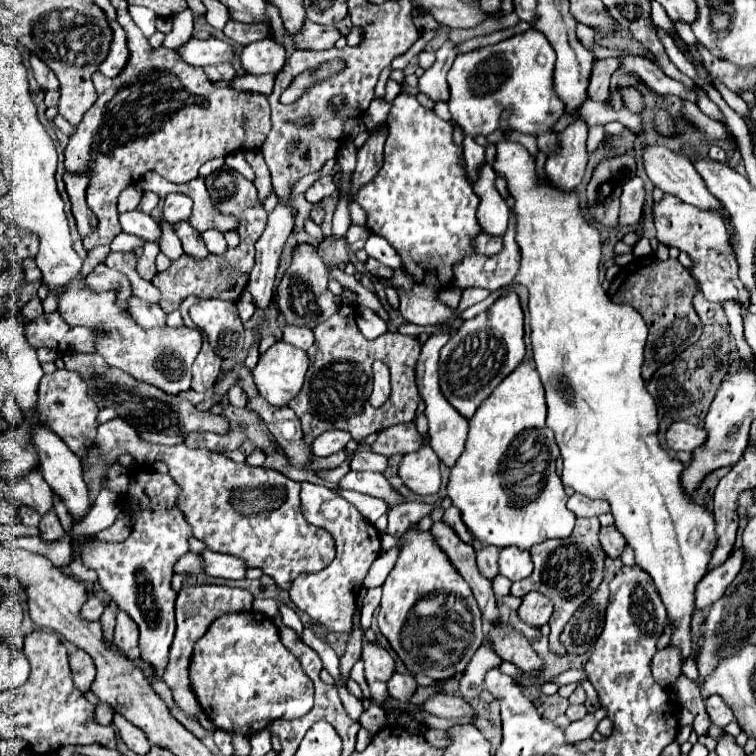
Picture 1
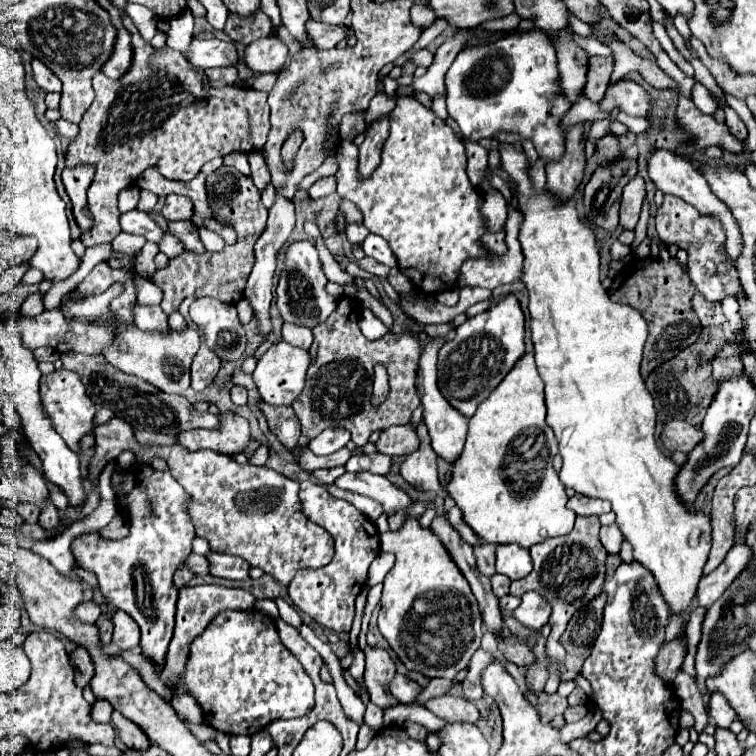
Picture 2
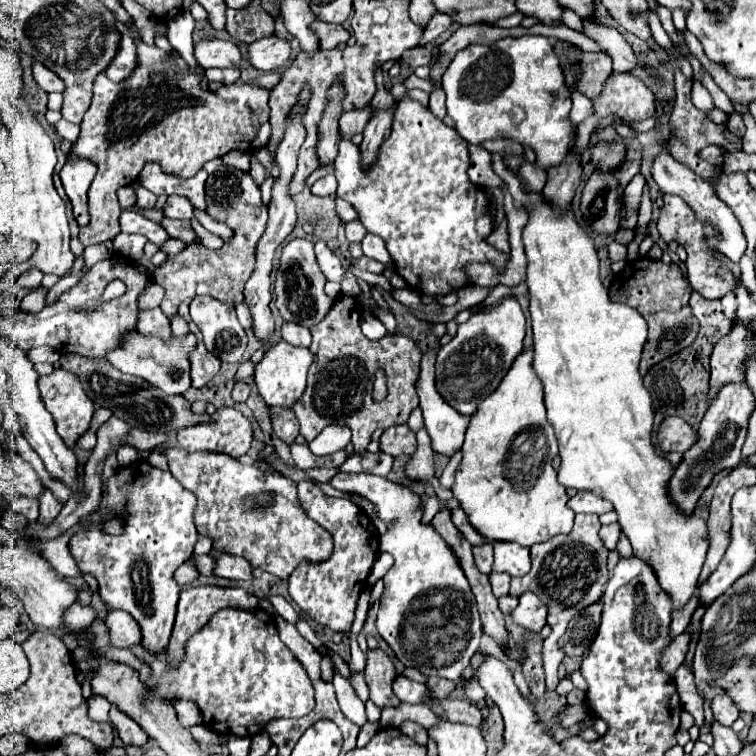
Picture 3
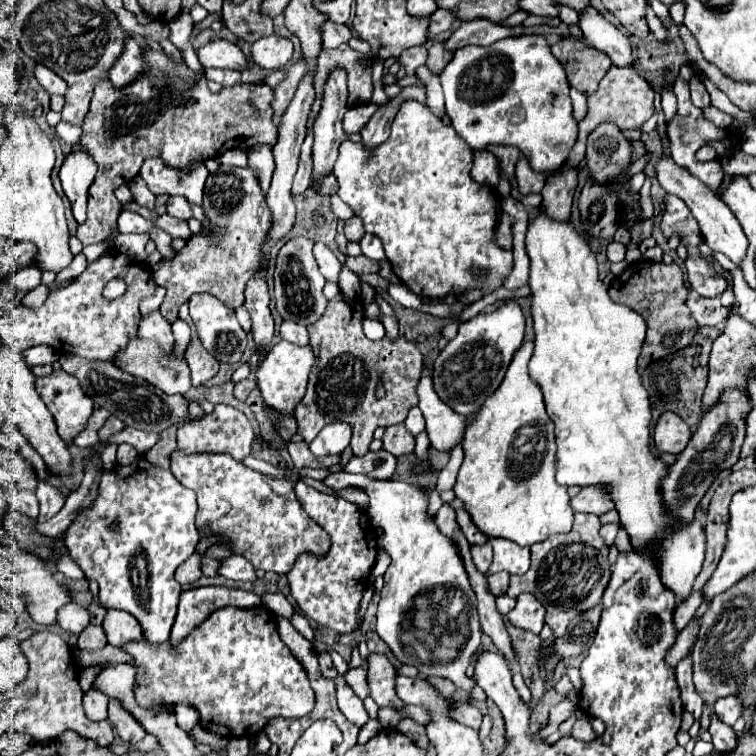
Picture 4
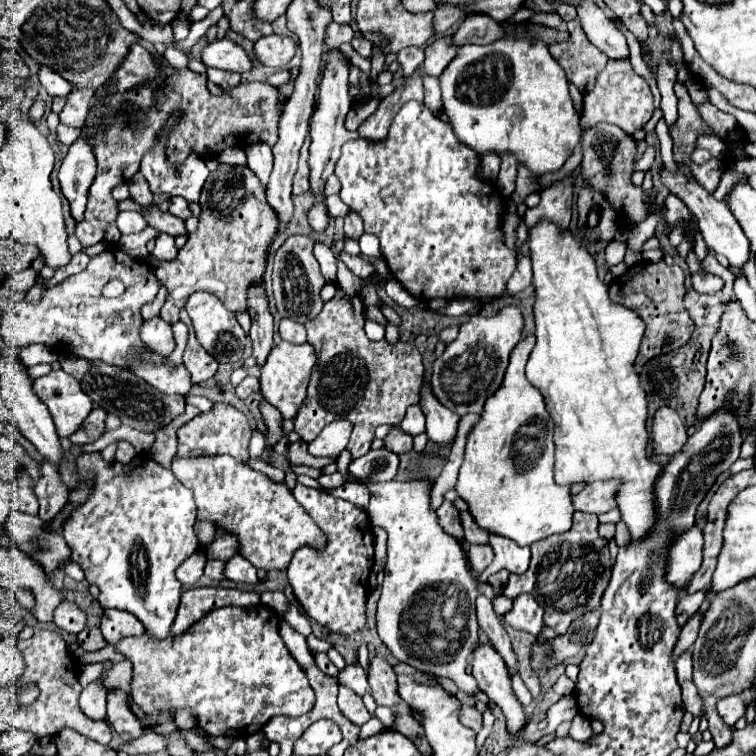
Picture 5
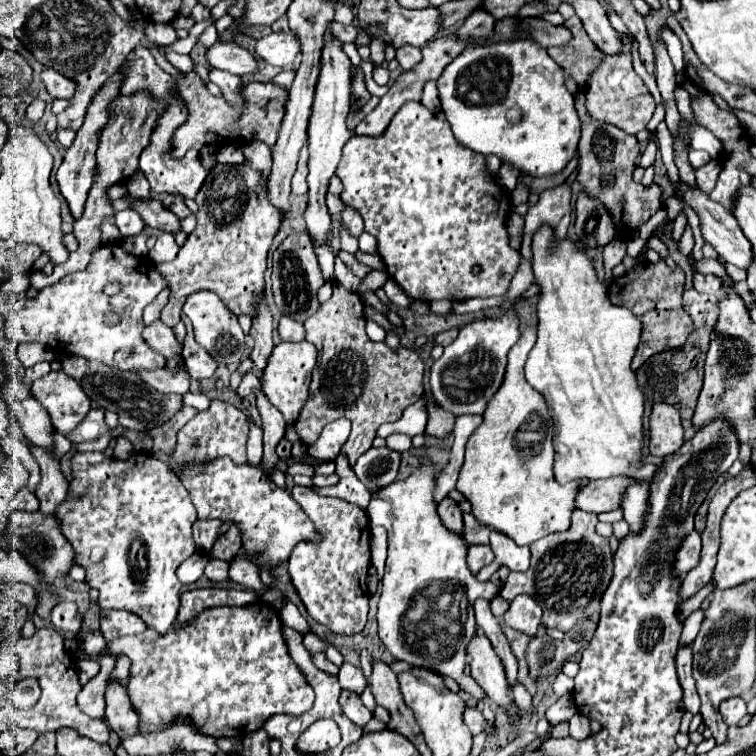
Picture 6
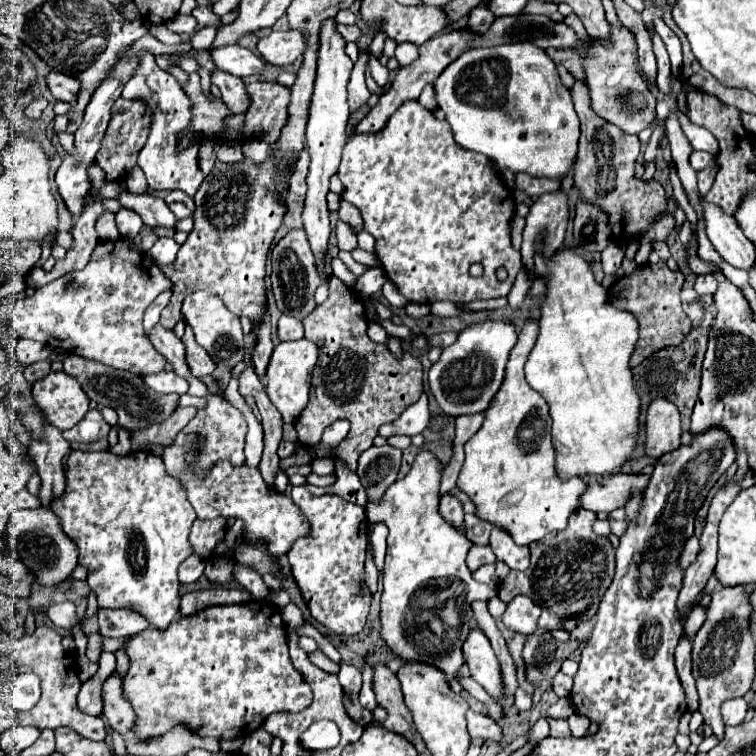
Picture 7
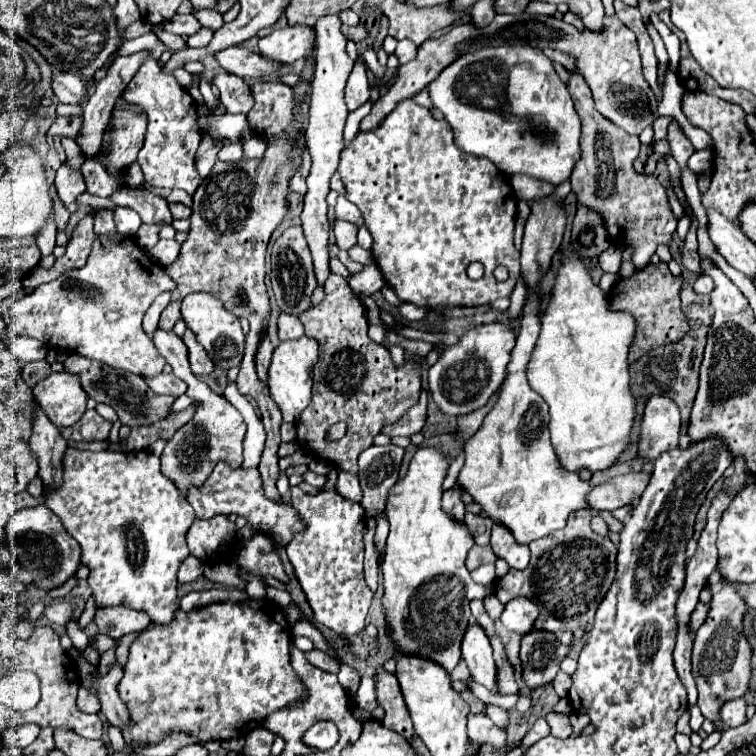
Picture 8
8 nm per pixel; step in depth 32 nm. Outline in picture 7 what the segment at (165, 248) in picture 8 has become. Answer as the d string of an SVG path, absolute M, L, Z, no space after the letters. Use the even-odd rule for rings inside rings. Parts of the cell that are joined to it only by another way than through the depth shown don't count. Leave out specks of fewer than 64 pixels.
M162 238L156 246L152 246L146 254L158 264L158 266L164 266L164 264L172 264L176 260L176 254L180 250L180 244L174 240L174 238Z

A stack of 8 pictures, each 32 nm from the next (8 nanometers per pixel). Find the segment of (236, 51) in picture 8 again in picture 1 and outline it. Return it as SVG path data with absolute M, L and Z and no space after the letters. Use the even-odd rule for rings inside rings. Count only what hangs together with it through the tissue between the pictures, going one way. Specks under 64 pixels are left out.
M190 38L186 42L184 48L178 50L180 56L198 68L206 68L206 66L218 66L224 62L232 62L234 60L234 48L218 38Z

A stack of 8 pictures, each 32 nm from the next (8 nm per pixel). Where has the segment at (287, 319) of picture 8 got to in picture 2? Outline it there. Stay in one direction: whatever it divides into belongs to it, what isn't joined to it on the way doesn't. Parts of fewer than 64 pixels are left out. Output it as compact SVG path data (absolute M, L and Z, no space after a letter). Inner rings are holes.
M284 324L282 326L282 338L298 348L310 348L312 344L312 332L304 326L296 326L296 324Z

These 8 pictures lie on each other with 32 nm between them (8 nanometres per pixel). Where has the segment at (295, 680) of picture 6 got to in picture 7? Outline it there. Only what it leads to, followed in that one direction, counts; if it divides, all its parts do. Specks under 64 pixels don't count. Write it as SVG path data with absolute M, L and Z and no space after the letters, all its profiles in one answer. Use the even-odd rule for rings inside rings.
M248 600L244 604L224 604L224 606L208 606L192 616L180 616L178 620L174 620L166 630L158 630L158 628L146 628L144 632L132 636L126 644L126 652L130 656L130 668L122 680L122 694L124 698L132 704L132 710L136 714L136 722L132 732L142 738L142 740L152 740L158 738L162 734L166 734L168 730L172 730L174 726L184 726L192 732L196 732L198 736L206 738L236 738L236 736L248 736L250 732L254 732L256 728L260 728L264 724L264 720L272 714L272 712L296 712L302 710L310 704L312 692L308 688L308 684L302 680L302 676L296 672L296 668L290 662L288 656L288 626L282 620L282 610L272 604L270 600Z

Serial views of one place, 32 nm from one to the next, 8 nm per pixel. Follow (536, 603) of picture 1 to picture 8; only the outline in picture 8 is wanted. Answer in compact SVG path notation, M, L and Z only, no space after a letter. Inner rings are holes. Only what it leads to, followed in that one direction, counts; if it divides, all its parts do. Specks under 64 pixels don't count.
M514 598L504 606L500 620L510 632L524 634L532 630L536 616L538 616L536 604L532 604L528 598Z

